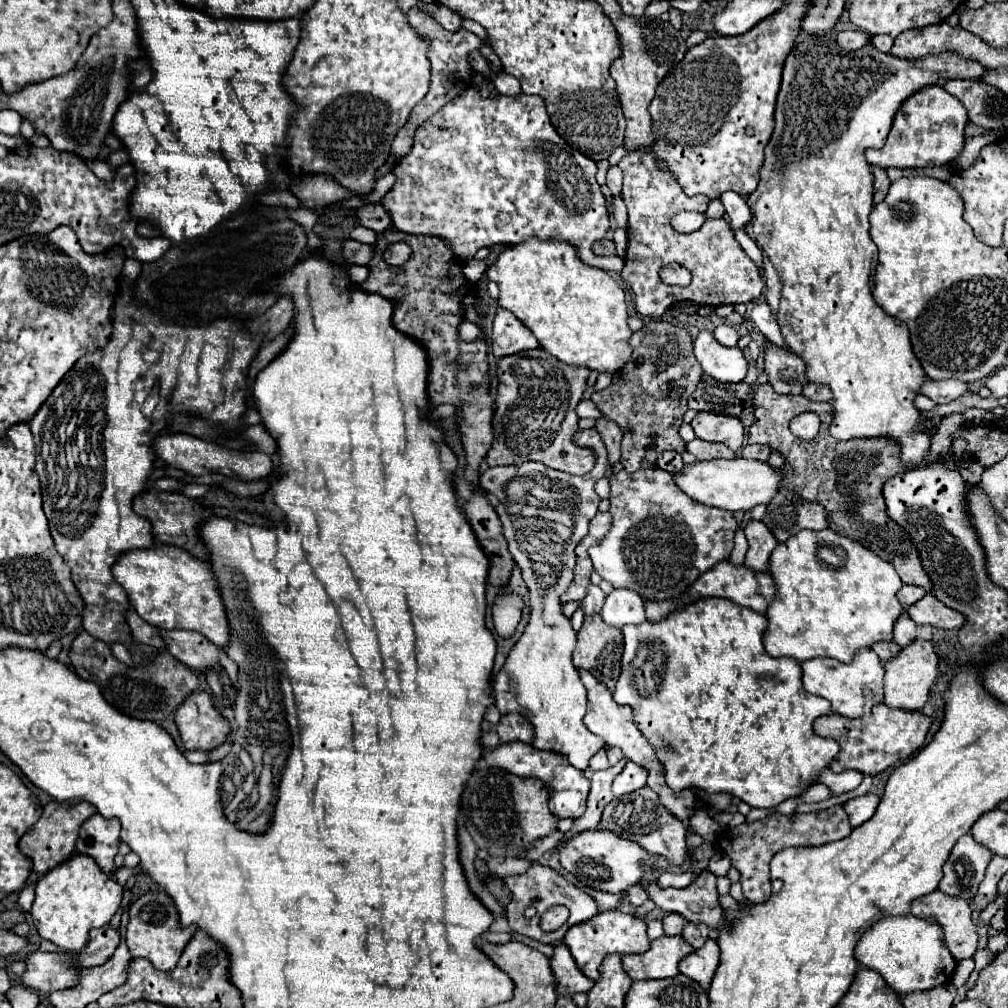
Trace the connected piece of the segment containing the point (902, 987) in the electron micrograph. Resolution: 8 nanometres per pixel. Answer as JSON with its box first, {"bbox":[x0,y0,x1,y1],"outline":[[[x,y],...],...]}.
{"bbox":[854,916,956,996],"outline":[[[886,916],[870,926],[856,944],[854,958],[860,966],[876,970],[898,996],[948,984],[956,968],[956,960],[942,944],[942,928],[914,916]]]}

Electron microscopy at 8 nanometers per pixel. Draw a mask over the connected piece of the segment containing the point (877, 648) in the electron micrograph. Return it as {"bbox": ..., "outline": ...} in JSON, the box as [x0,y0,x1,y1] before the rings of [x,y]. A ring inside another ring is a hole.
{"bbox":[872,642,900,662],"outline":[[[876,642],[874,646],[872,646],[872,650],[880,656],[880,660],[884,662],[884,660],[890,660],[898,650],[900,650],[900,646],[896,644],[896,642]]]}

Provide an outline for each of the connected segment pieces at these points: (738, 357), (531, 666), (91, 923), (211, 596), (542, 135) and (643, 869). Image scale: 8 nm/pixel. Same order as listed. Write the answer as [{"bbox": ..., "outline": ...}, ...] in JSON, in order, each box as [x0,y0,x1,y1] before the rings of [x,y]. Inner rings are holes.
[{"bbox":[693,330,748,384],"outline":[[[706,330],[699,333],[693,346],[694,355],[706,376],[730,384],[744,382],[748,372],[748,360],[744,358],[740,348],[724,348]]]},{"bbox":[482,428,608,770],"outline":[[[594,428],[580,430],[576,434],[576,444],[596,452],[596,466],[588,476],[572,476],[538,462],[526,462],[518,466],[488,468],[482,474],[482,486],[500,500],[498,516],[502,522],[502,534],[508,540],[508,550],[514,562],[522,568],[532,606],[524,634],[510,650],[506,664],[494,680],[492,688],[496,706],[504,714],[518,712],[530,720],[534,726],[534,748],[564,754],[574,768],[586,770],[590,758],[604,748],[604,742],[582,724],[586,712],[586,688],[572,664],[576,632],[572,630],[570,620],[562,614],[560,596],[572,580],[576,564],[574,548],[586,536],[588,524],[598,512],[600,498],[594,492],[594,484],[604,476],[608,458],[602,438]],[[532,518],[542,518],[554,524],[528,524]]]},{"bbox":[30,854,122,950],"outline":[[[74,854],[64,864],[54,866],[36,882],[36,900],[30,910],[36,932],[60,950],[82,950],[94,926],[106,926],[122,902],[122,886],[106,876],[98,864],[84,854]]]},{"bbox":[112,544,230,648],"outline":[[[162,544],[122,554],[114,564],[112,574],[128,592],[134,610],[152,626],[164,630],[192,630],[220,648],[228,646],[230,626],[226,620],[226,608],[218,590],[218,580],[206,560],[190,556],[184,548]]]},{"bbox":[382,86,624,273],"outline":[[[470,86],[468,90],[460,92],[458,98],[450,100],[448,104],[444,104],[436,114],[432,114],[426,122],[422,122],[414,134],[414,146],[412,150],[402,158],[402,162],[398,162],[392,168],[392,174],[396,176],[396,184],[392,186],[392,190],[382,198],[382,206],[384,210],[390,214],[392,218],[392,226],[404,234],[430,234],[430,236],[438,236],[442,238],[452,250],[454,254],[458,254],[462,260],[474,258],[474,254],[484,248],[484,246],[494,246],[494,244],[504,244],[504,246],[516,246],[522,244],[530,238],[542,238],[542,240],[560,240],[560,242],[568,242],[576,248],[578,256],[582,262],[590,266],[606,271],[615,271],[620,273],[624,267],[624,259],[611,259],[611,257],[604,257],[604,263],[601,262],[600,256],[592,252],[592,244],[596,240],[602,240],[604,234],[610,230],[610,216],[606,210],[606,200],[600,192],[600,186],[596,182],[596,162],[592,162],[590,158],[586,158],[584,154],[578,154],[578,150],[574,150],[572,146],[568,146],[558,132],[554,130],[554,126],[550,124],[548,112],[546,112],[546,104],[542,98],[538,96],[528,96],[528,94],[518,94],[518,96],[496,96],[496,98],[482,98],[480,92]]]},{"bbox":[558,830,656,894],"outline":[[[584,830],[566,840],[566,844],[558,846],[558,854],[560,866],[566,872],[574,874],[582,884],[610,894],[624,892],[626,888],[638,884],[640,880],[648,880],[654,876],[652,868],[656,856],[646,854],[646,850],[642,850],[634,842],[618,838],[614,832],[608,830]]]}]

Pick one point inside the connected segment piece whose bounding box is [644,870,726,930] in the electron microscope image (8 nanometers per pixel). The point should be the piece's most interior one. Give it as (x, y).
(699, 902)

